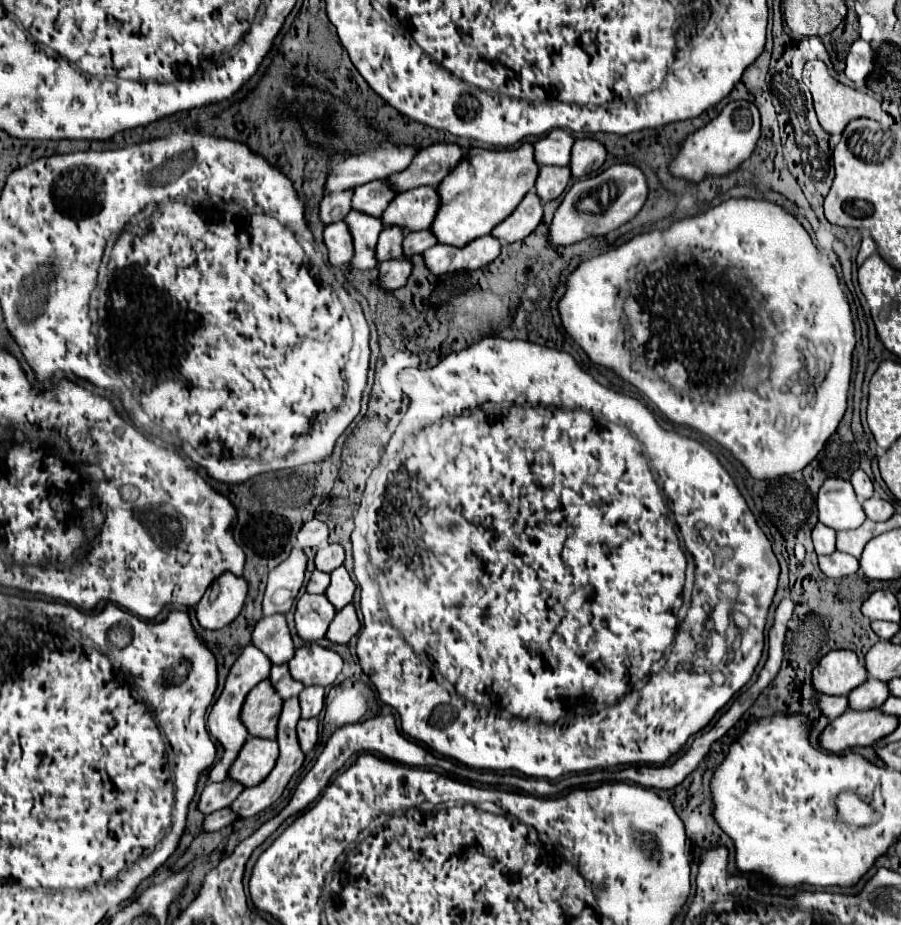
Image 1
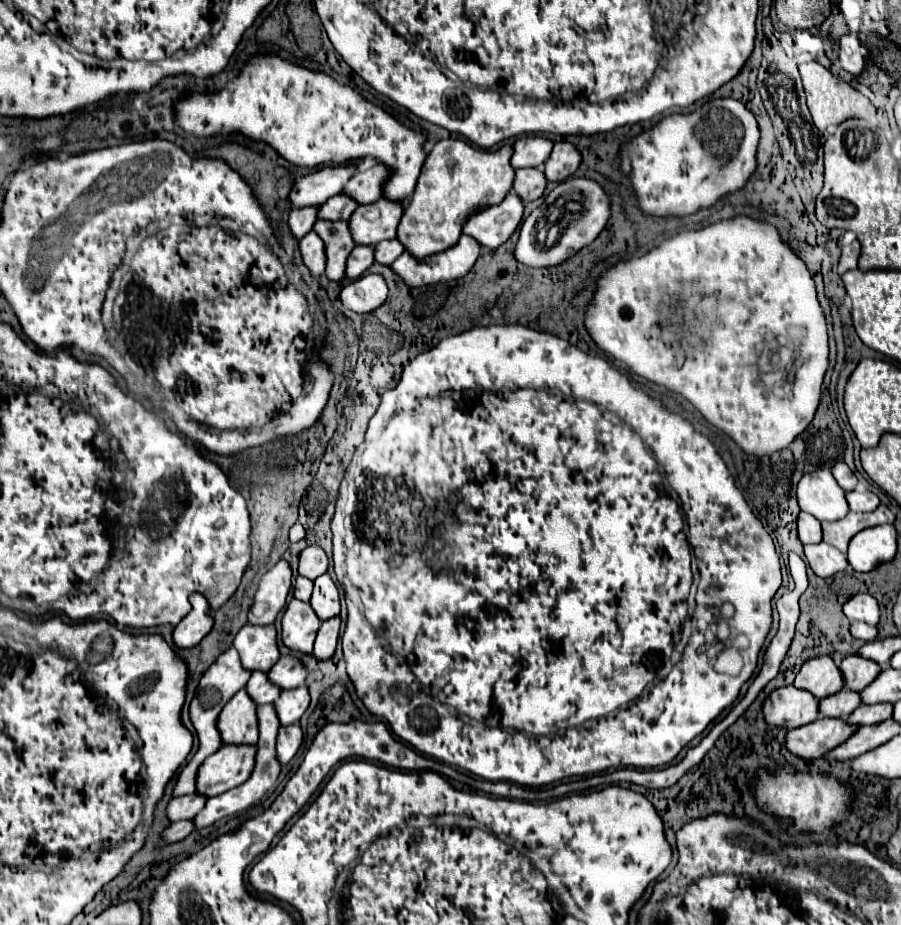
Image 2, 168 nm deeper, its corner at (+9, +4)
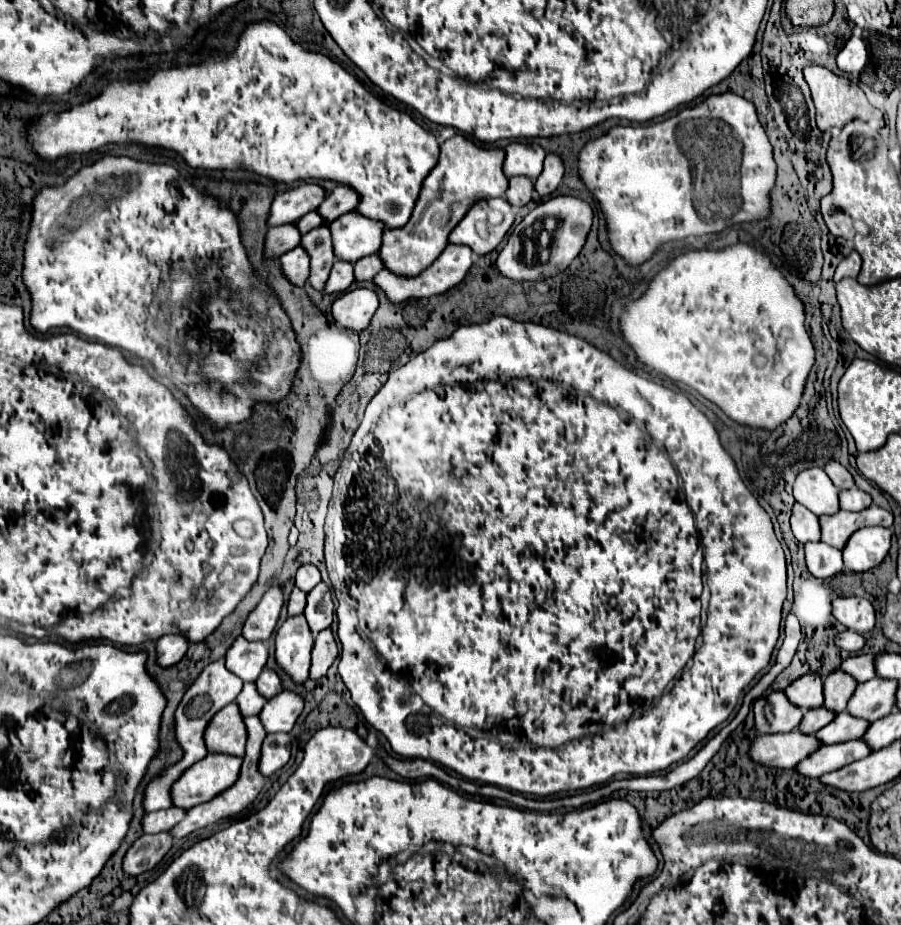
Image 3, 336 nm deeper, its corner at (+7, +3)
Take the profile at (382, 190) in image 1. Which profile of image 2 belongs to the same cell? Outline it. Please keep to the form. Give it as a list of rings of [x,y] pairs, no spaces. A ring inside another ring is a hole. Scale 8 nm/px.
[[[343,195],[331,197],[331,201],[323,203],[317,211],[317,219],[327,219],[327,221],[347,221],[347,217],[357,209],[355,201],[347,201]]]

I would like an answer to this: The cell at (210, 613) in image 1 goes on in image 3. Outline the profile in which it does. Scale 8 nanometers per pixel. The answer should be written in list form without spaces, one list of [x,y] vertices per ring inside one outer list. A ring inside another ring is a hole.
[[[167,634],[157,640],[157,654],[161,666],[173,666],[177,664],[189,650],[191,642],[185,638],[185,634]]]

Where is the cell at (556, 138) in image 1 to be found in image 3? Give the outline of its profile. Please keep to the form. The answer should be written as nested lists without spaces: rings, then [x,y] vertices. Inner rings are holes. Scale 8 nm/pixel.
[[[511,142],[507,148],[507,158],[503,164],[503,172],[507,178],[511,176],[529,176],[537,180],[543,170],[543,160],[547,152],[539,144],[521,144]]]

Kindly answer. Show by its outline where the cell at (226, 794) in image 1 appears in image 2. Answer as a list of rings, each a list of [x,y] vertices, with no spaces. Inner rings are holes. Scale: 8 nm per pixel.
[[[191,793],[191,795],[183,795],[183,797],[173,797],[165,809],[165,815],[171,823],[175,821],[183,821],[183,819],[193,819],[205,805],[205,797]]]

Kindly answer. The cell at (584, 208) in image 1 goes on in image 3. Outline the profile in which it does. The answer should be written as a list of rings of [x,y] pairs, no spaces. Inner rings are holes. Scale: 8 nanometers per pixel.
[[[553,196],[547,202],[541,202],[535,210],[531,210],[515,228],[513,234],[509,236],[505,248],[499,252],[497,258],[497,268],[503,276],[511,278],[511,280],[545,280],[551,278],[559,272],[563,272],[581,252],[581,248],[585,246],[585,238],[591,232],[593,226],[593,208],[589,206],[589,202],[575,198],[575,196]]]

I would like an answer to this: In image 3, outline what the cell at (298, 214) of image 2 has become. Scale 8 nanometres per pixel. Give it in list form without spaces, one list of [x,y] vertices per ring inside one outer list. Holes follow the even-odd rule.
[[[297,222],[285,226],[273,226],[267,232],[265,258],[277,258],[299,244],[301,244],[301,232],[297,230]]]

